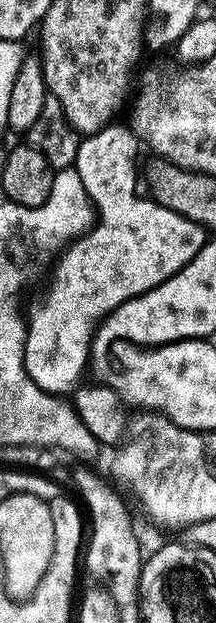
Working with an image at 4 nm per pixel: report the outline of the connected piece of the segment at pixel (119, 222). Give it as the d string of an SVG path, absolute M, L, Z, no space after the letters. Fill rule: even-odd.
M127 184L114 188L87 185L87 195L93 199L97 221L82 238L76 238L66 247L65 253L59 256L53 268L55 279L51 282L51 291L27 322L23 363L28 376L45 392L60 396L70 395L70 390L78 384L83 370L85 374L88 369L91 340L99 323L121 304L169 280L169 276L185 268L185 264L189 264L189 260L199 251L200 243L191 239L193 224L188 218L157 204L150 197L138 198L133 193L132 187Z

